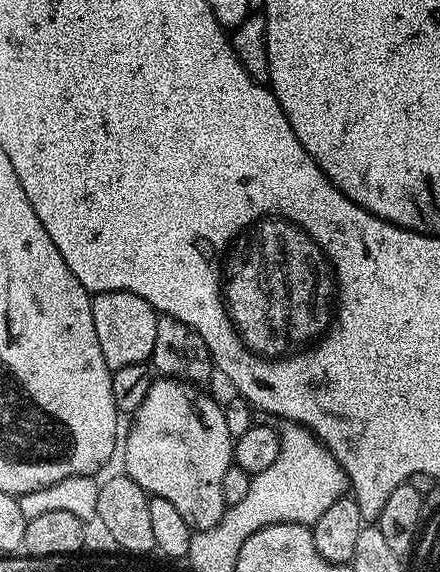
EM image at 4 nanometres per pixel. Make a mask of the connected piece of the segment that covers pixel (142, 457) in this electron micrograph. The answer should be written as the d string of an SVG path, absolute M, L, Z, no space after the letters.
M174 376L154 378L148 394L132 413L134 421L130 433L125 433L120 448L122 460L126 463L125 475L131 476L151 497L160 496L178 508L187 523L198 530L215 528L222 521L227 510L224 502L224 474L228 474L234 458L235 437L230 435L226 410L217 404L199 385L189 380L178 380Z

